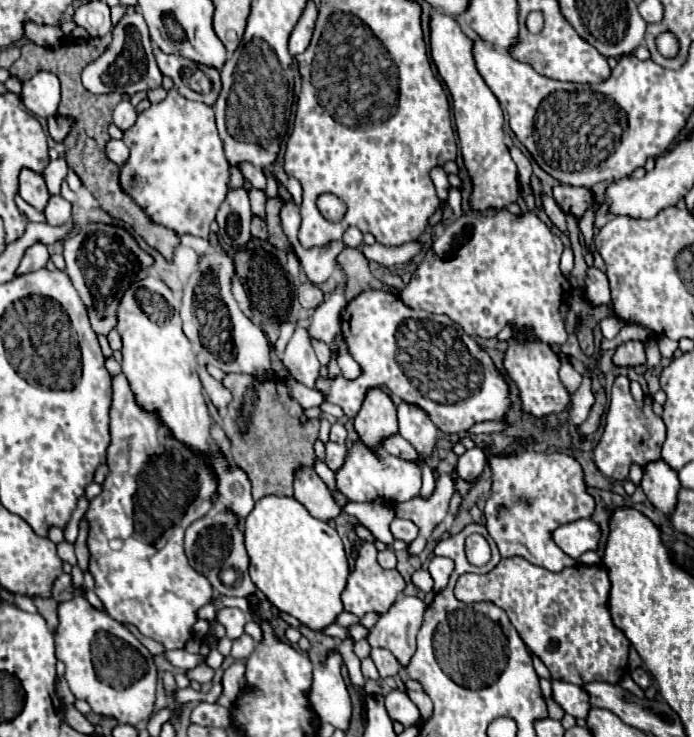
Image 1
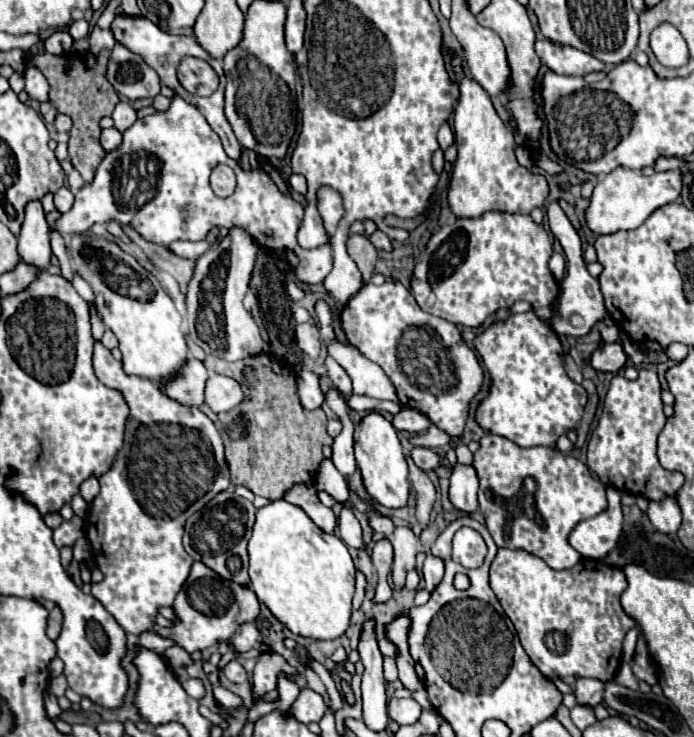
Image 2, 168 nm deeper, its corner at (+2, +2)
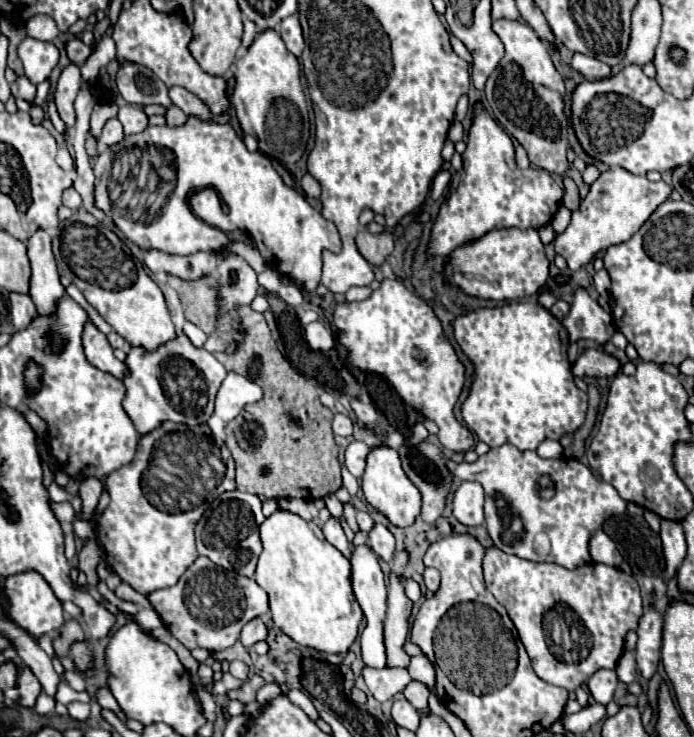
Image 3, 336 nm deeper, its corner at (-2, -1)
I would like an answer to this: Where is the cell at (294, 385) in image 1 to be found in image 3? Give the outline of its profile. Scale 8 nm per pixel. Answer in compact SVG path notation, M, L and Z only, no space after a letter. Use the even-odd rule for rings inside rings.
M351 442L349 448L345 450L345 468L355 476L355 478L361 478L363 476L363 470L365 470L365 458L369 454L369 446L365 442Z

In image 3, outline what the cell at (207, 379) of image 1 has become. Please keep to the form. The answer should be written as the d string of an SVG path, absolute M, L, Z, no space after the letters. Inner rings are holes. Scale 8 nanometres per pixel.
M229 372L227 378L223 380L219 392L217 392L215 414L221 420L231 422L243 410L245 404L257 402L261 398L263 398L263 390L257 384L253 384L245 376Z

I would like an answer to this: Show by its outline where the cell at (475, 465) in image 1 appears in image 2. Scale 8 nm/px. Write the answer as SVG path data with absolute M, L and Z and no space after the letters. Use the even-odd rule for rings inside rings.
M455 463L451 473L451 487L449 487L449 499L459 511L475 511L477 509L477 471L473 465Z

